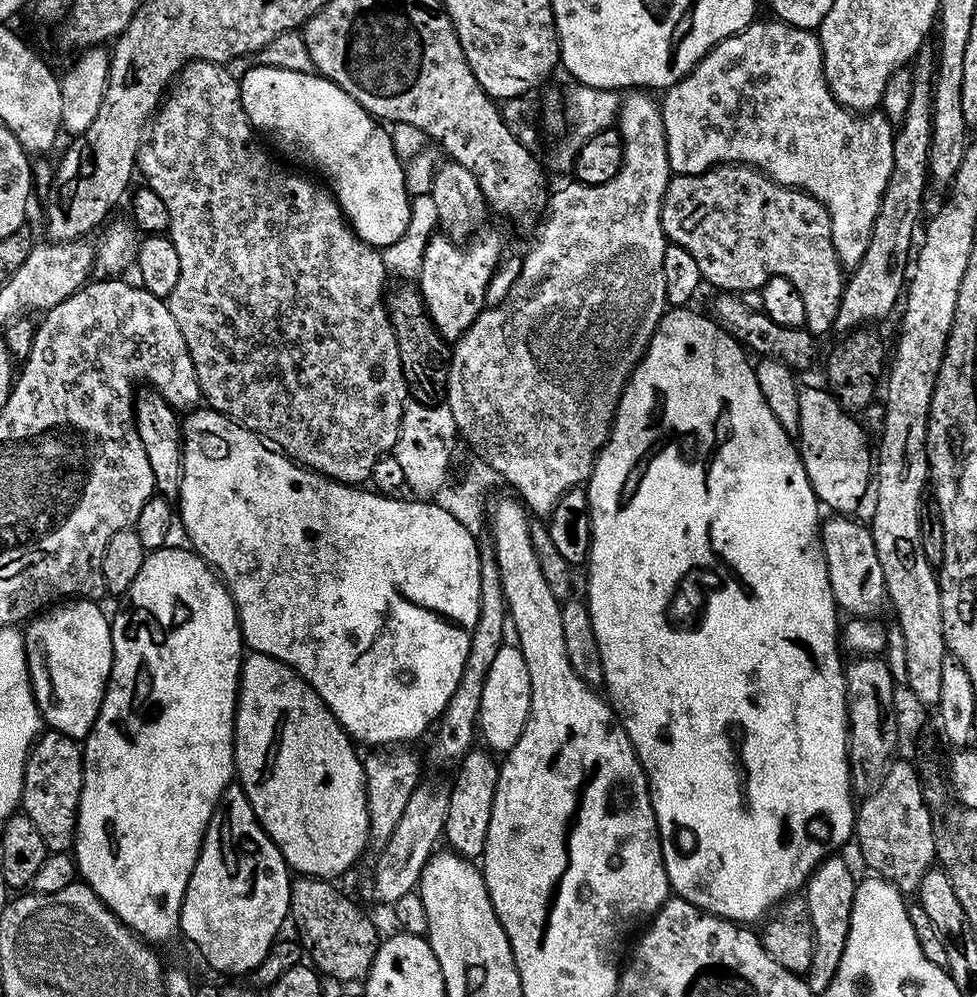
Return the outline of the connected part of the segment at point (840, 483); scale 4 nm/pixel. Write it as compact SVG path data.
M807 384L801 387L798 447L816 497L823 507L830 508L829 511L868 524L874 519L865 506L870 485L874 482L874 464L870 462L866 434L856 421L831 391L828 393Z

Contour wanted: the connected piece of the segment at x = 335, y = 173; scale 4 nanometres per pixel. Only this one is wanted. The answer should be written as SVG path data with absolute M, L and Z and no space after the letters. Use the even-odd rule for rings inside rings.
M263 67L252 68L253 80L243 79L240 82L241 98L243 108L249 118L250 125L257 132L266 132L270 134L276 144L277 150L292 162L306 166L316 172L320 171L321 176L326 180L327 187L339 202L341 210L344 212L345 220L351 225L356 236L366 242L372 248L383 250L393 248L398 240L405 239L409 231L409 220L412 214L412 205L410 203L410 191L407 180L404 177L405 161L401 160L396 153L396 143L392 141L389 129L381 121L377 120L370 112L367 112L349 92L344 92L338 86L337 81L330 78L288 78L292 80L272 80L273 69Z

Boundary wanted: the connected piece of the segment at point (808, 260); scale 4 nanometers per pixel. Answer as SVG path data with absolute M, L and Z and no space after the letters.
M717 166L700 176L677 175L665 194L663 219L669 225L686 225L699 247L704 247L709 258L720 264L728 278L725 289L732 294L761 291L770 275L770 260L779 255L779 271L792 281L804 299L807 331L812 334L833 331L844 299L846 276L840 273L842 261L832 240L832 215L815 195L804 190L785 188L759 168Z

